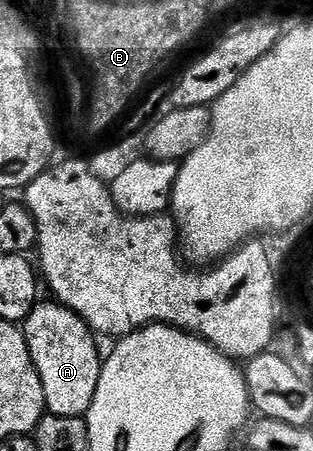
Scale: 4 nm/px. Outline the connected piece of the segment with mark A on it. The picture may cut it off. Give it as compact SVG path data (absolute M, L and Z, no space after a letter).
M49 301L37 302L36 308L24 318L22 330L34 369L42 381L47 414L58 417L87 416L98 389L102 351L96 348L97 336L91 327L68 307Z

